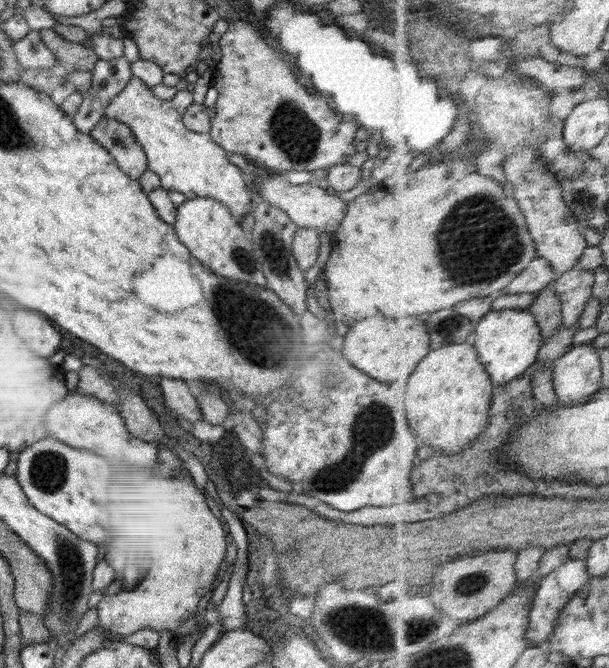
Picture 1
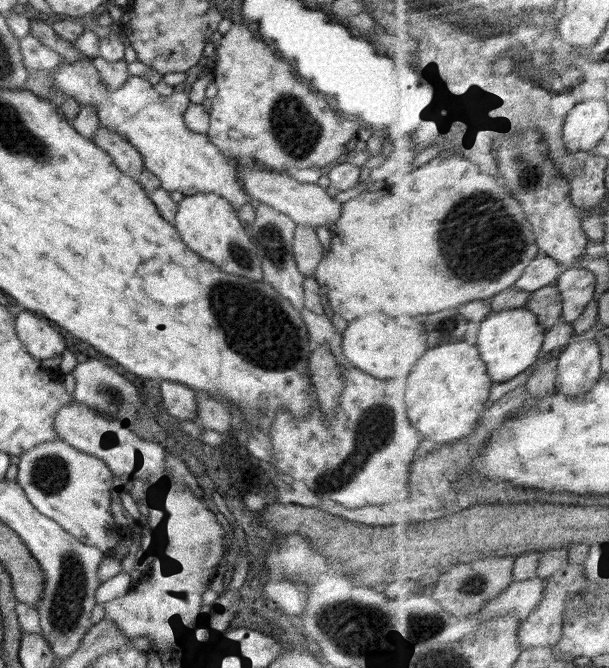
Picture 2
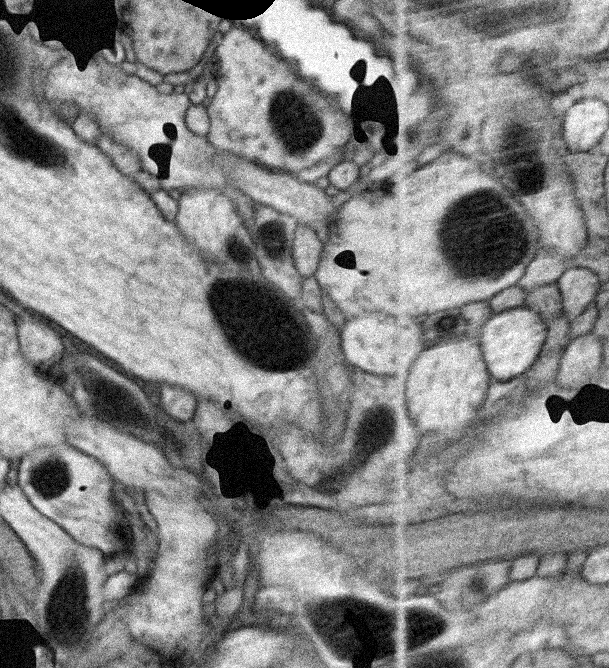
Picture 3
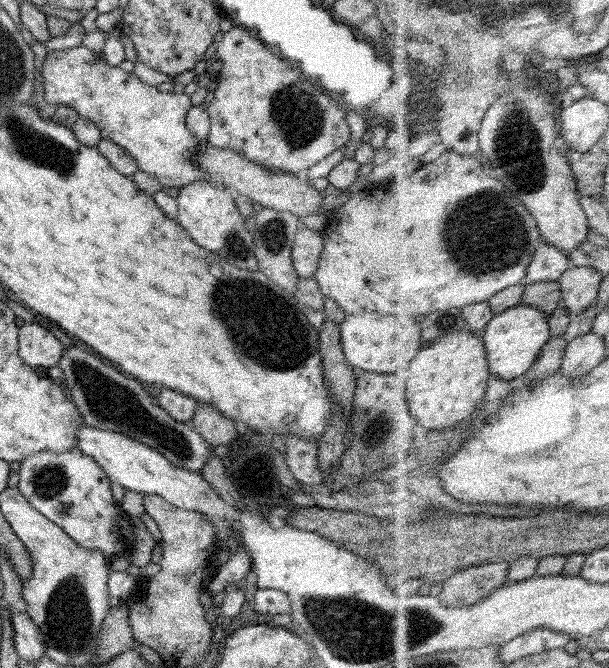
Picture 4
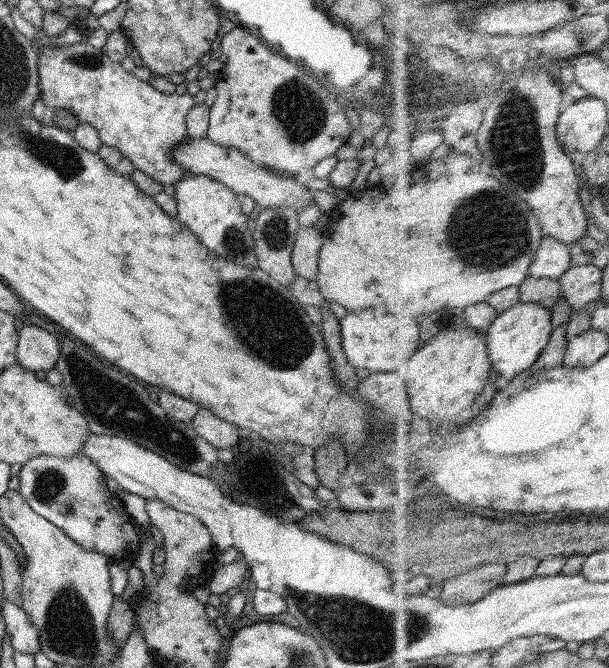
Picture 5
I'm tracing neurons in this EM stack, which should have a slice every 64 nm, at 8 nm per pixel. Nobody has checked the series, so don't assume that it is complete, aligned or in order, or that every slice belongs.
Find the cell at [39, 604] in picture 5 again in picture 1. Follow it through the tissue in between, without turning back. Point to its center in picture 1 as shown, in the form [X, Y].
[71, 560]

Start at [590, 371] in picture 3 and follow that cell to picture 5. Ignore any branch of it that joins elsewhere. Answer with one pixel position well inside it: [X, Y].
[591, 348]

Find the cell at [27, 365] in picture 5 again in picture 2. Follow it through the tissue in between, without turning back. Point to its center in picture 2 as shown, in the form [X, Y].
[42, 341]

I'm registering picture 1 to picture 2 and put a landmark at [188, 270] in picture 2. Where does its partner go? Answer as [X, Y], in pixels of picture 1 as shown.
[188, 270]

